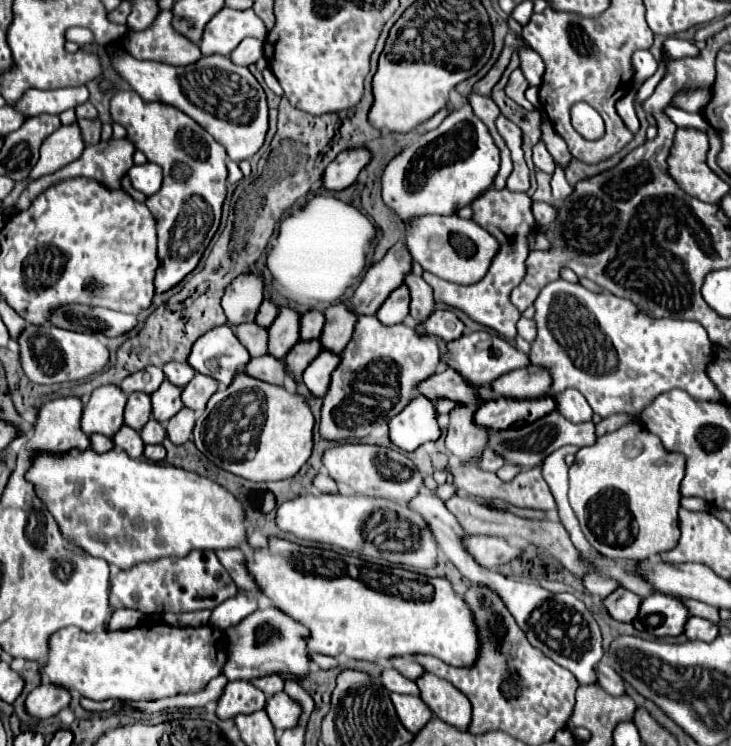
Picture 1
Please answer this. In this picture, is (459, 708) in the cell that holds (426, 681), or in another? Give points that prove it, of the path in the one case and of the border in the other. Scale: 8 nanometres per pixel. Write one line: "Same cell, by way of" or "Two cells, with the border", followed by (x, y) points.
Same cell, by way of (460, 706)

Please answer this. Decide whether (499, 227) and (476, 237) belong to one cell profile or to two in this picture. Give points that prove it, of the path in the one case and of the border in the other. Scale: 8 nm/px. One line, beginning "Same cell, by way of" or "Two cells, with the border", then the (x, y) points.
Two cells, with the border (485, 276), (489, 271), (493, 258), (498, 254), (500, 244), (490, 232), (487, 232), (487, 230), (479, 226), (472, 219)

